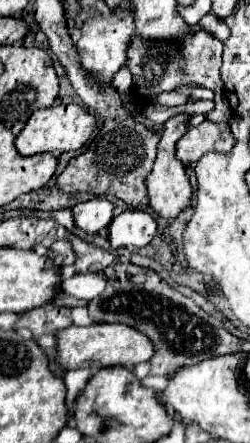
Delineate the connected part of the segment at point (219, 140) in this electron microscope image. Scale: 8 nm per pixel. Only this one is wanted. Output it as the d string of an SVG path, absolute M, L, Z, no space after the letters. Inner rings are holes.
M204 120L200 126L190 128L176 146L176 158L184 164L198 162L208 152L230 152L234 146L234 136L228 122Z

